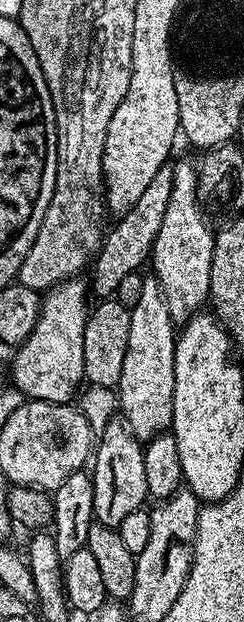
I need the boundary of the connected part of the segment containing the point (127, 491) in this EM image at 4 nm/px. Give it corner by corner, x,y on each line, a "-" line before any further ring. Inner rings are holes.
114,418
99,433
95,444
95,459
91,464
93,477
93,514
96,523
118,528
136,508
142,507
149,496
146,471
144,469
142,443
135,439
124,419

